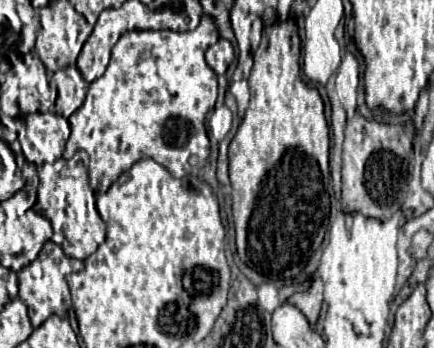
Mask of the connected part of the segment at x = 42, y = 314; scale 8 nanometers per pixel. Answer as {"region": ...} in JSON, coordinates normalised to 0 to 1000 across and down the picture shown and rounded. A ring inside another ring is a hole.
{"region":[[[111,693],[97,710],[97,721],[88,727],[88,739],[69,761],[60,761],[55,773],[41,779],[41,819],[46,819],[46,842],[41,848],[60,871],[65,905],[69,905],[69,928],[78,940],[92,940],[115,905],[152,914],[164,868],[154,793],[168,782],[184,779],[189,767],[194,767],[194,756],[184,744],[152,739],[147,721],[124,693]]]}

